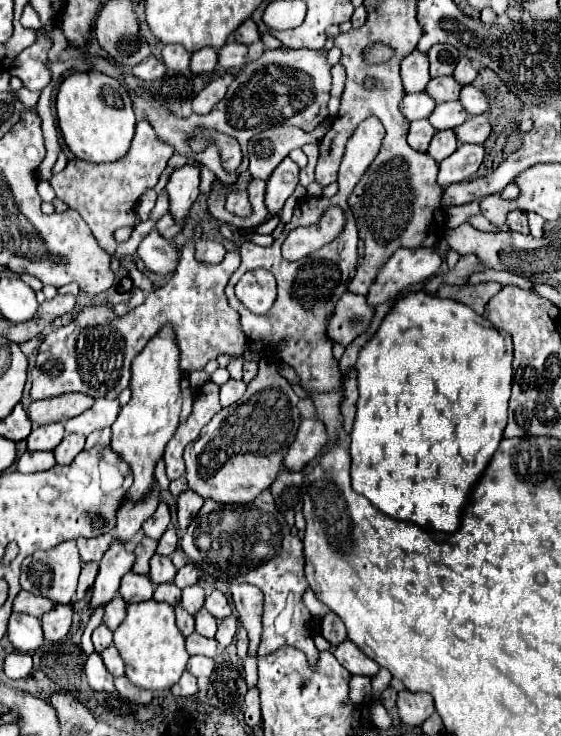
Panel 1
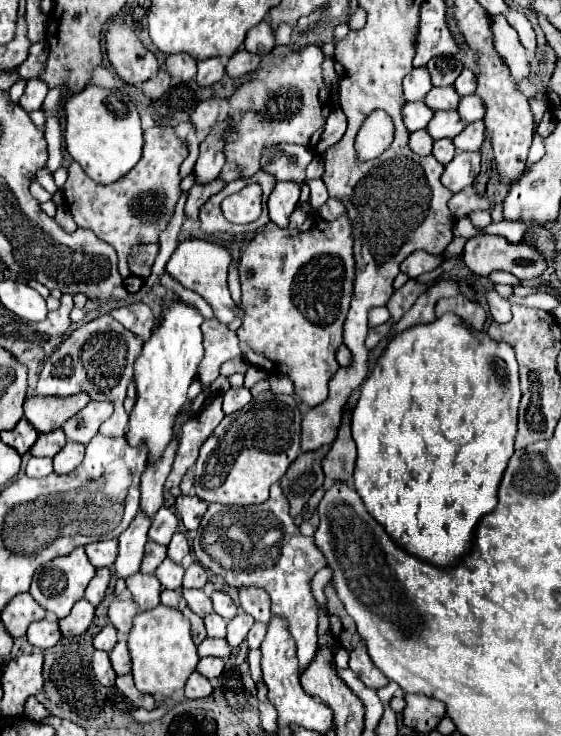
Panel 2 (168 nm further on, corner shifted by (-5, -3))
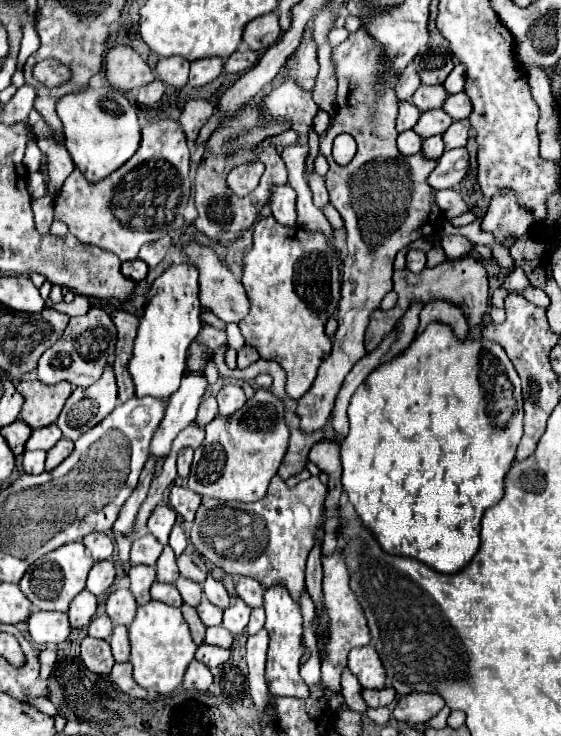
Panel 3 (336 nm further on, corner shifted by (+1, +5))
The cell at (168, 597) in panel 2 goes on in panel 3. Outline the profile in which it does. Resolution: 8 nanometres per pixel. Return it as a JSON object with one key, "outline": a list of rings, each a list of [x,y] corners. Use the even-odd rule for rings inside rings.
{"outline":[[[154,582],[154,584],[152,584],[150,594],[152,594],[152,598],[154,598],[154,600],[160,600],[160,602],[170,604],[170,606],[180,606],[180,604],[182,604],[182,596],[180,596],[180,592],[176,590],[176,586],[174,586],[174,584]]]}

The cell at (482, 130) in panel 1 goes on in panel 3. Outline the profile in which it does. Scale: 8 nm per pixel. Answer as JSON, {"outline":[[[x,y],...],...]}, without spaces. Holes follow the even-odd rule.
{"outline":[[[468,120],[454,122],[454,124],[442,134],[446,148],[462,148],[462,146],[466,146],[468,130],[470,130],[470,122],[468,122]]]}

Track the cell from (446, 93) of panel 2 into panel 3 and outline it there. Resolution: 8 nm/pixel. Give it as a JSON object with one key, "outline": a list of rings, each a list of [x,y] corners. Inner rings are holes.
{"outline":[[[438,84],[438,86],[420,86],[414,96],[412,96],[412,102],[422,108],[422,112],[426,110],[432,110],[432,108],[442,108],[444,102],[448,98],[448,92]]]}

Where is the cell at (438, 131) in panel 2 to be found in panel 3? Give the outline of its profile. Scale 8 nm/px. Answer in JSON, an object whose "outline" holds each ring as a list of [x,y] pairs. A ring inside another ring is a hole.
{"outline":[[[440,108],[436,110],[428,110],[428,112],[422,112],[420,120],[416,122],[414,126],[414,132],[420,134],[422,138],[430,138],[430,136],[436,136],[436,134],[444,134],[446,128],[452,124],[454,120]]]}

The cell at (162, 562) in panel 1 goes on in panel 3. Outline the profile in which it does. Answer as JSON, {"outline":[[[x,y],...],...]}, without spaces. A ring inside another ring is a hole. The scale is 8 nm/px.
{"outline":[[[164,546],[158,562],[156,562],[156,574],[158,574],[158,580],[160,582],[168,582],[168,584],[174,584],[180,576],[178,572],[178,566],[176,566],[176,556],[172,552],[170,546]]]}

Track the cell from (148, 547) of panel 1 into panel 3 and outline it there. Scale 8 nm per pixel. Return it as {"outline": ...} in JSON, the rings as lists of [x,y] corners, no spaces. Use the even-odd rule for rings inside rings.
{"outline":[[[144,534],[140,538],[134,538],[132,550],[130,550],[130,562],[154,566],[160,552],[162,552],[162,544],[152,534]]]}

